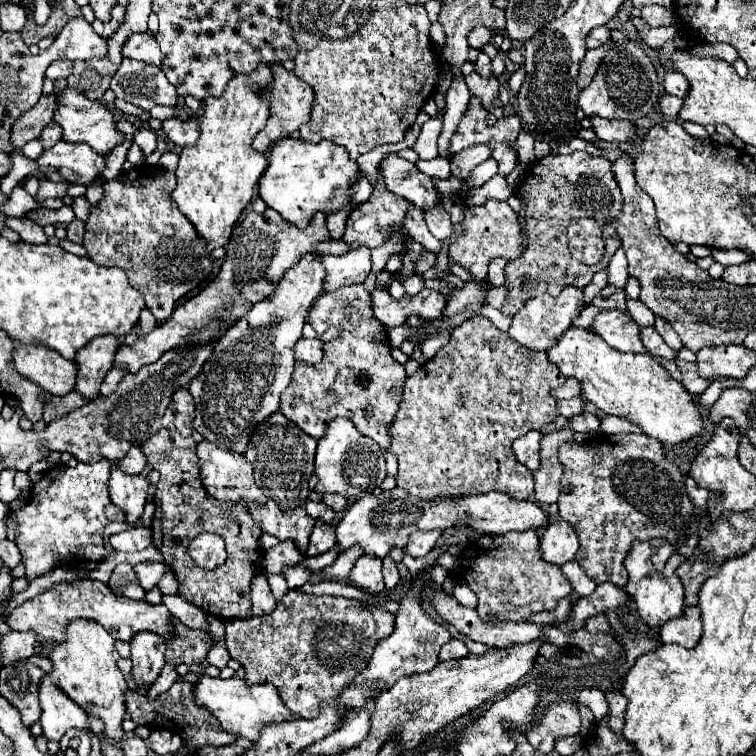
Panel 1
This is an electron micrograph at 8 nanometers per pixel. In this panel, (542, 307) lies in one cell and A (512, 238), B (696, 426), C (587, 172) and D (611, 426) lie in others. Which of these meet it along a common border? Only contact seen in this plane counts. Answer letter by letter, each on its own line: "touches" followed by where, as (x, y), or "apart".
A: apart
B: touches (558, 338)
C: touches (547, 294)
D: apart

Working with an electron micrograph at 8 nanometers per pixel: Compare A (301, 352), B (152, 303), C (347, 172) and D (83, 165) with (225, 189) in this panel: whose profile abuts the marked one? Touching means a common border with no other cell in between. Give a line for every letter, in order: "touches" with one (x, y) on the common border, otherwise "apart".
A: apart
B: touches (186, 215)
C: touches (261, 174)
D: apart

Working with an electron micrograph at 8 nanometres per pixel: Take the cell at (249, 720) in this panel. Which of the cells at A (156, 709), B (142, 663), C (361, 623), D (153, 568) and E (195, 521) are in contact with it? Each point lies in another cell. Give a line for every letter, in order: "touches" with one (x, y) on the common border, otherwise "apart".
A: touches (211, 713)
B: apart
C: touches (278, 693)
D: apart
E: apart

